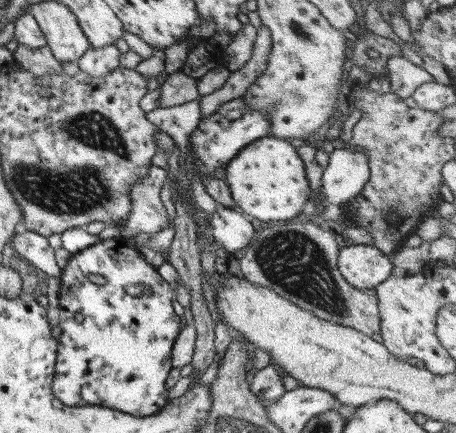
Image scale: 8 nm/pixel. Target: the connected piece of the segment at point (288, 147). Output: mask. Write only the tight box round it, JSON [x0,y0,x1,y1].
[219,135,311,225]

